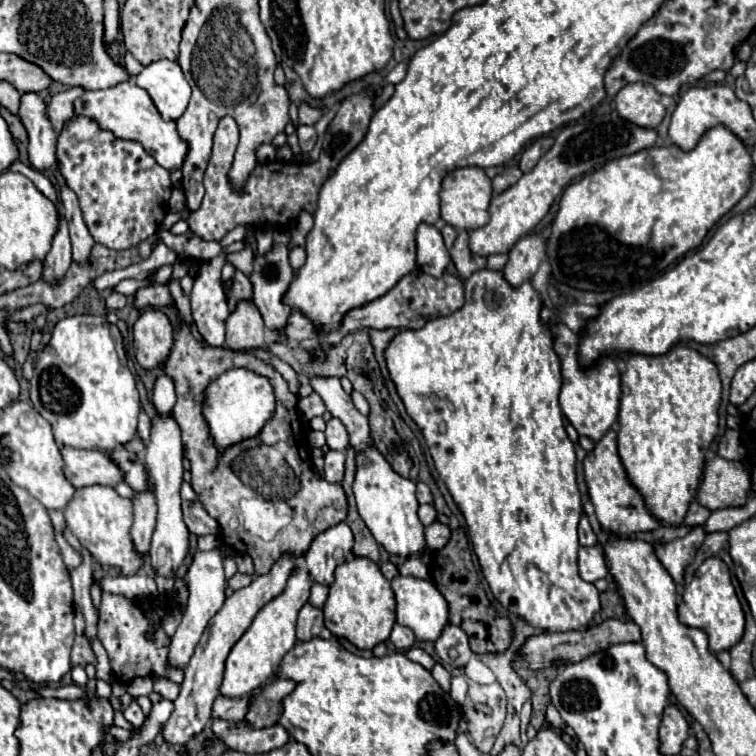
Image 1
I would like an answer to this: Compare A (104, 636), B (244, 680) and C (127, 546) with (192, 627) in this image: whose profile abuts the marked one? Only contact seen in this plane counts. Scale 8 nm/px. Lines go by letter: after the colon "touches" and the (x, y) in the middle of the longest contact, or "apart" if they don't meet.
A: touches (166, 655)
B: apart
C: apart

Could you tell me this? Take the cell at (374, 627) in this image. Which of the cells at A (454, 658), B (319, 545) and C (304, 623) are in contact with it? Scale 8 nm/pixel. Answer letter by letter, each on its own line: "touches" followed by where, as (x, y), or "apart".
A: apart
B: touches (336, 567)
C: touches (325, 624)

